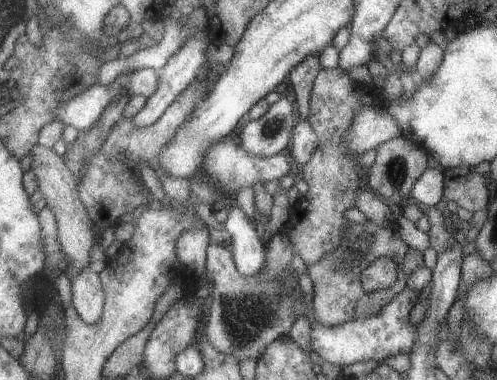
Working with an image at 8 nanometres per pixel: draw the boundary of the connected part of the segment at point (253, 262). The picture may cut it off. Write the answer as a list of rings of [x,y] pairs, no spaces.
[[[237,206],[227,208],[224,229],[230,234],[232,259],[240,276],[251,277],[263,268],[267,254],[250,220]]]

